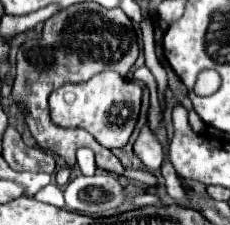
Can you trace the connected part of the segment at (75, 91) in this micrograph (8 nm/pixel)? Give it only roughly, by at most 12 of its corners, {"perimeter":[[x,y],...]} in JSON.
{"perimeter":[[115,71],[49,95],[53,123],[123,147],[143,89]]}

